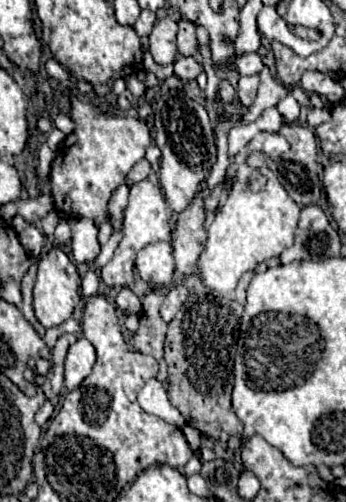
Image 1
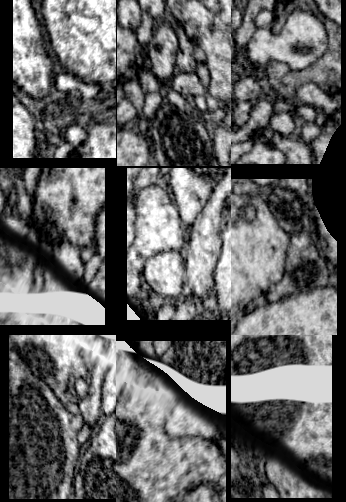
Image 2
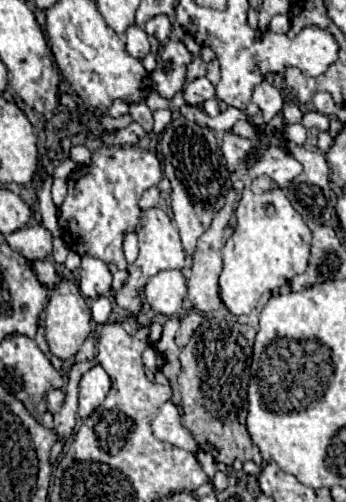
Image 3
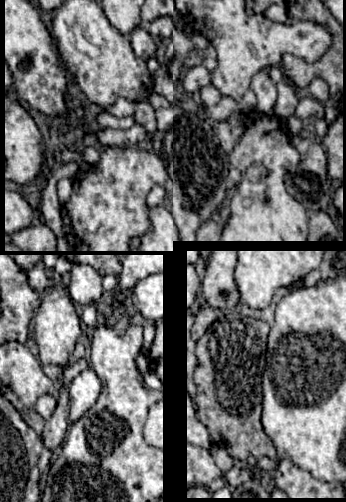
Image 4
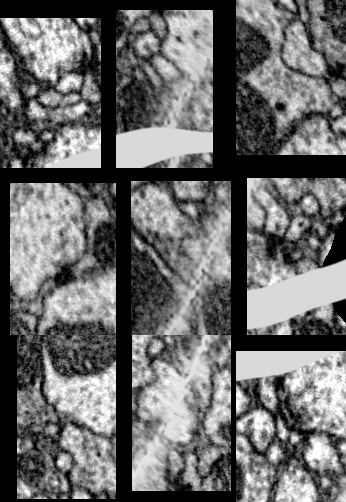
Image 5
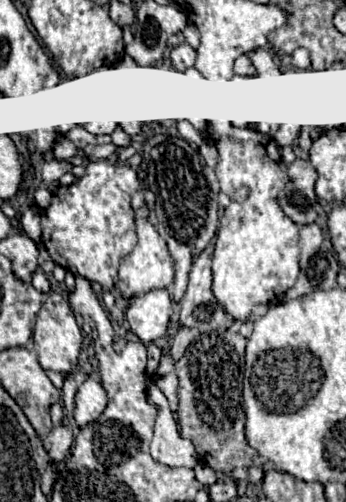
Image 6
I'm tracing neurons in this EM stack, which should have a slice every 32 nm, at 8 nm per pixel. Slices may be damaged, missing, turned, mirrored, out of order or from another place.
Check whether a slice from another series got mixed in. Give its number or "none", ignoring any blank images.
none

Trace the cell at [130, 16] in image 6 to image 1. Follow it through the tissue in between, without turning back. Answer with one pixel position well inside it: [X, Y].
[127, 11]

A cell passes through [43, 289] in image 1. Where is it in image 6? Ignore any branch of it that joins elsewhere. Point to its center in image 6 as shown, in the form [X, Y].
[58, 332]

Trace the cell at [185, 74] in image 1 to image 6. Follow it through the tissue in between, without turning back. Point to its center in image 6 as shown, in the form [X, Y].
[186, 56]

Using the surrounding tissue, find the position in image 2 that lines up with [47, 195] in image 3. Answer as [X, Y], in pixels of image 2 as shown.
[22, 180]

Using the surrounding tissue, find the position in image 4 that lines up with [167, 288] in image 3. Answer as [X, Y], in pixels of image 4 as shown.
[157, 292]

